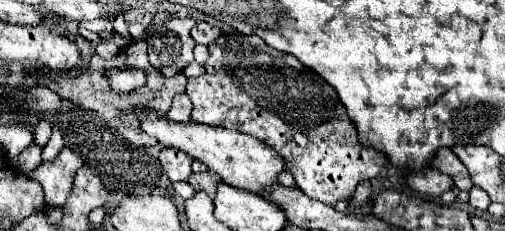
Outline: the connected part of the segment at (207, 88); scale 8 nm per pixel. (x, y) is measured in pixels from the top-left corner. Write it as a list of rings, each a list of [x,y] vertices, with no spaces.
[[[220,35],[212,45],[208,45],[208,53],[206,71],[200,77],[190,79],[186,87],[194,105],[192,119],[196,123],[234,129],[264,141],[286,159],[288,171],[306,195],[332,207],[340,199],[350,197],[360,181],[372,179],[382,171],[386,155],[358,141],[356,125],[350,121],[344,105],[340,105],[336,89],[318,77],[318,73],[304,67],[296,57],[270,49],[256,35]]]

